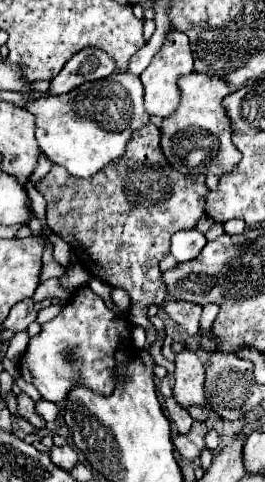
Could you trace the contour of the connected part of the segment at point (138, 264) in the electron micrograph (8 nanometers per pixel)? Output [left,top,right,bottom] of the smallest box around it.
[36,124,210,312]

